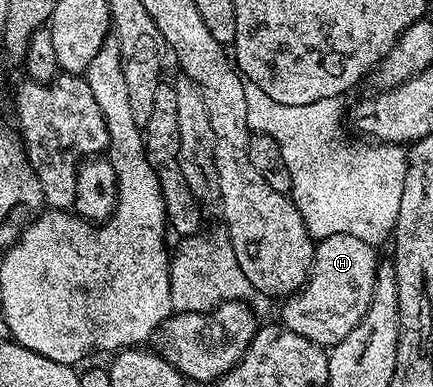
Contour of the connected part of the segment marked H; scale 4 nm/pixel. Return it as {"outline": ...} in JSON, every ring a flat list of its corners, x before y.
{"outline":[[335,234,319,241,304,287,283,301,284,309,279,317,283,327,294,334,302,334,302,338,310,338,310,342,325,346,346,338,346,334,362,322,372,301,378,263,376,253,375,247,352,234]]}

